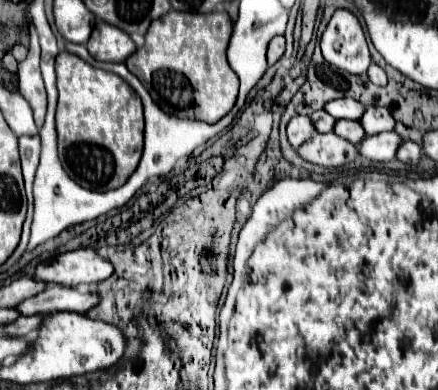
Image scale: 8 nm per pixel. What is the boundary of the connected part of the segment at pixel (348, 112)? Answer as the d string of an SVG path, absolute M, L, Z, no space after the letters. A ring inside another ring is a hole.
M345 97L345 99L335 99L335 101L329 101L327 105L325 105L325 111L329 113L329 115L333 115L335 119L355 119L355 121L359 121L361 117L363 117L363 113L365 113L365 105L363 103L359 103L359 101L355 101L355 99L349 99L349 97Z

